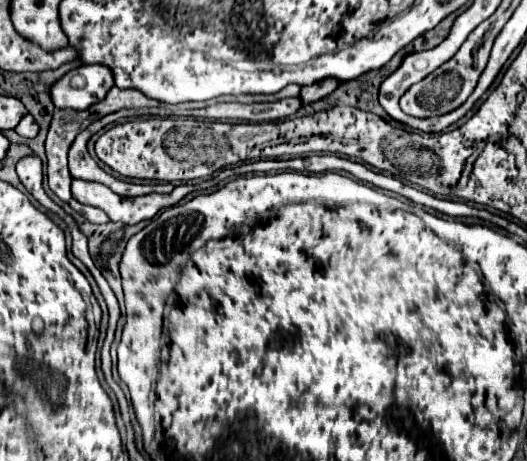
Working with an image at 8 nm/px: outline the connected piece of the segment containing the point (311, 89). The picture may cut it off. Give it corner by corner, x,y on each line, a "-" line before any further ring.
324,78
320,82
314,82
310,86
304,86
302,92
300,92
300,96
302,96
304,104
310,104
310,102
316,102
316,100
328,96
330,92
334,92
338,84
340,84
338,78

